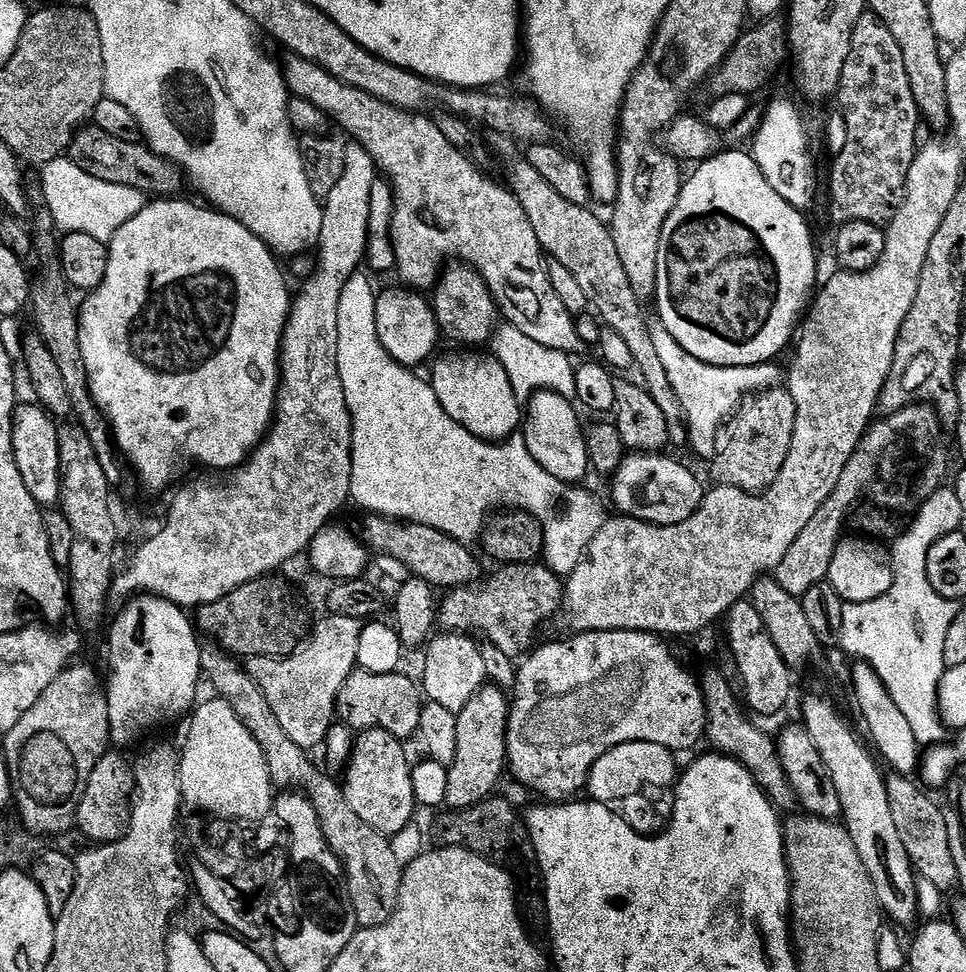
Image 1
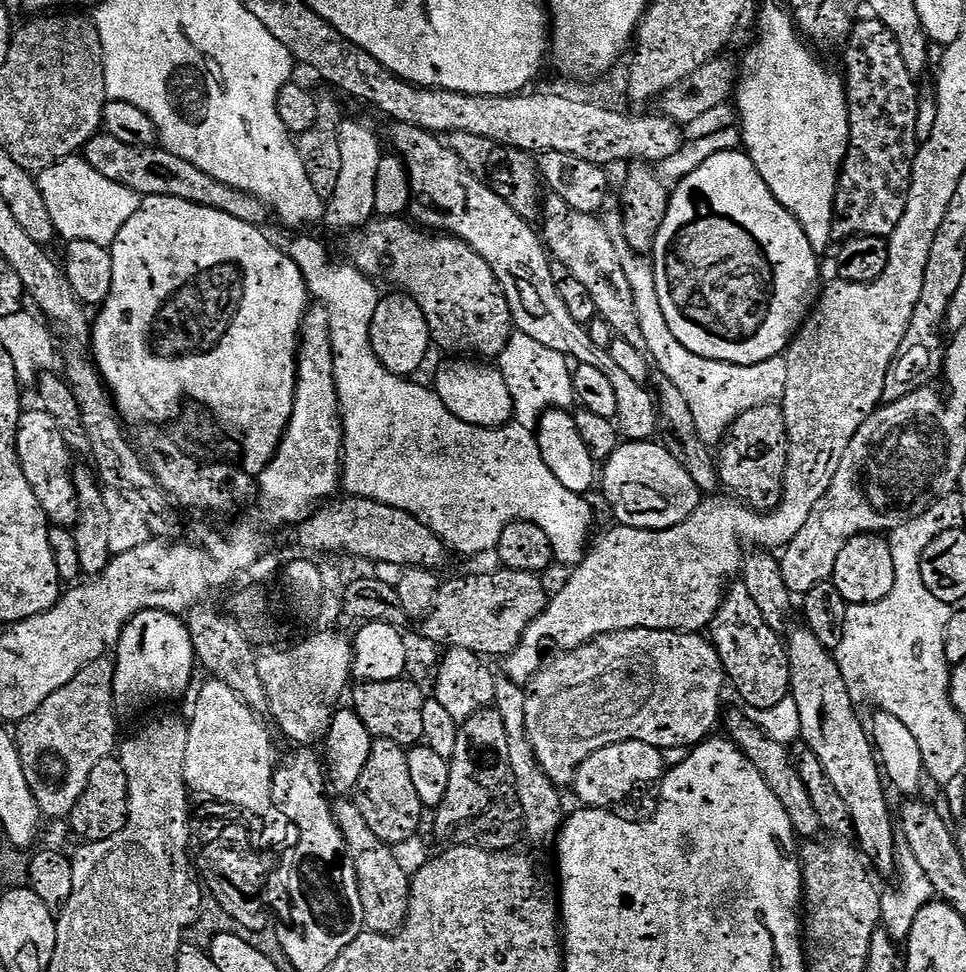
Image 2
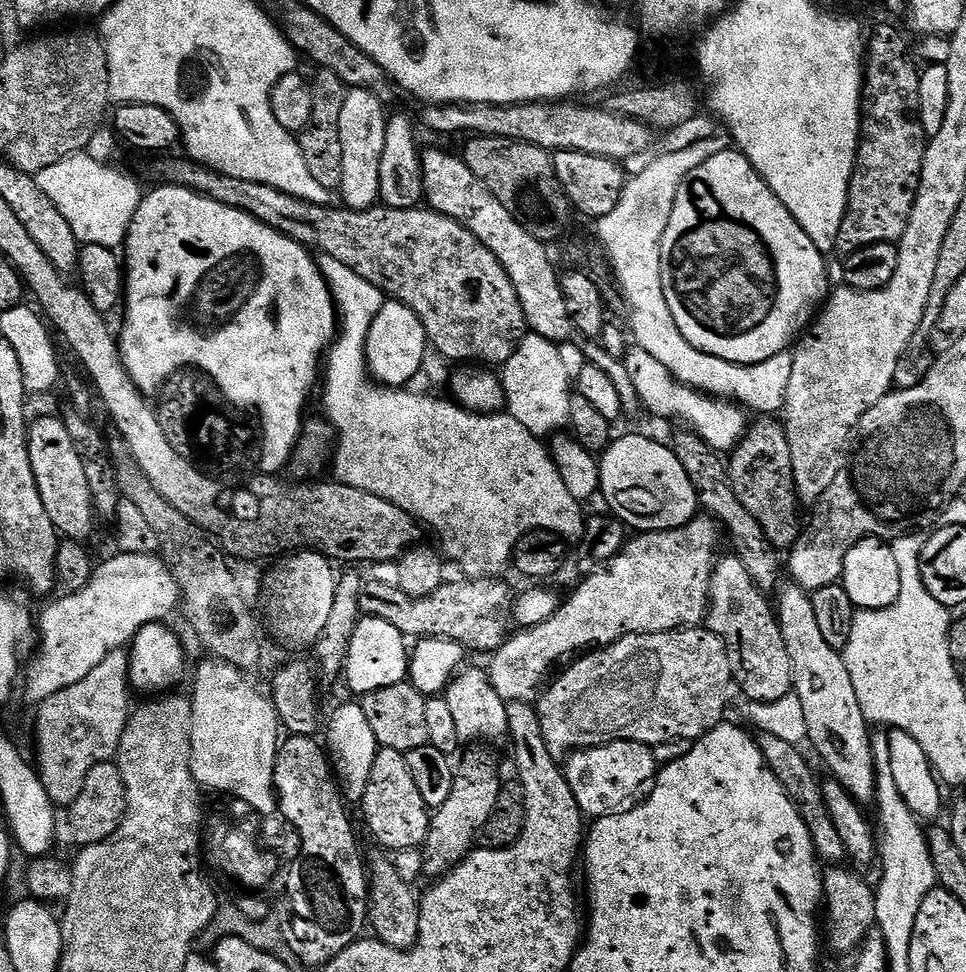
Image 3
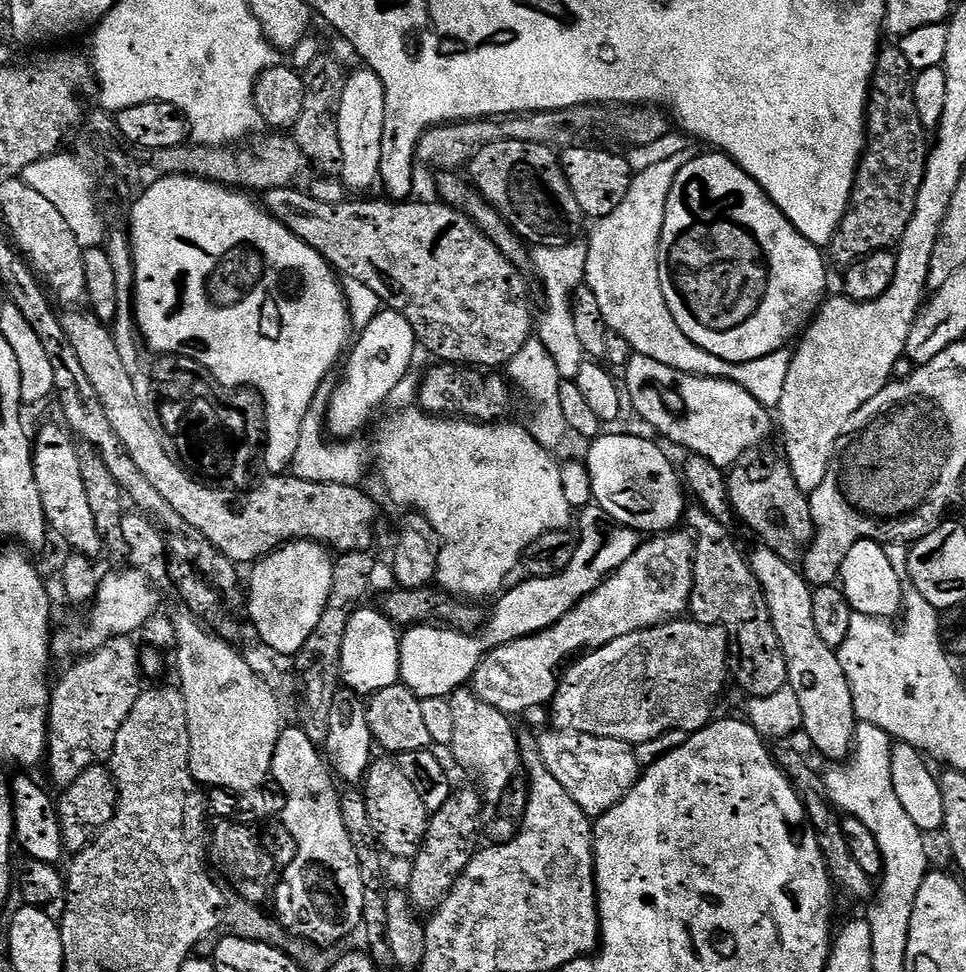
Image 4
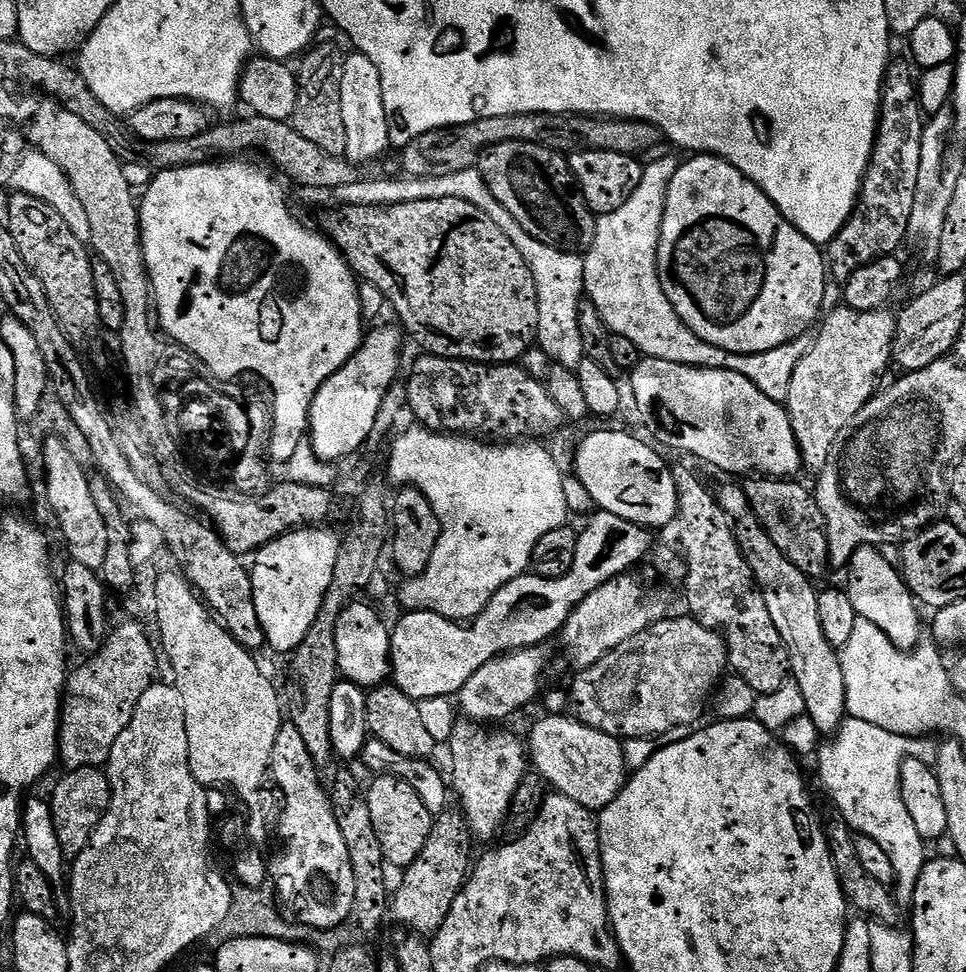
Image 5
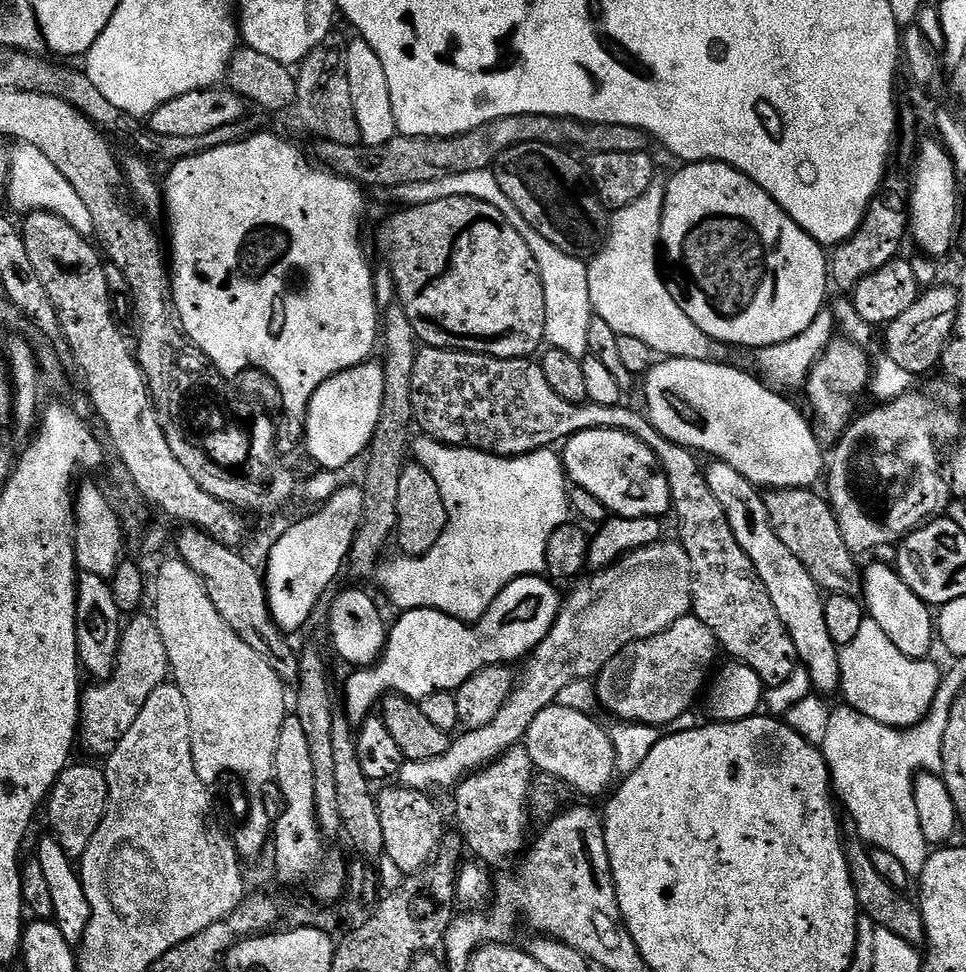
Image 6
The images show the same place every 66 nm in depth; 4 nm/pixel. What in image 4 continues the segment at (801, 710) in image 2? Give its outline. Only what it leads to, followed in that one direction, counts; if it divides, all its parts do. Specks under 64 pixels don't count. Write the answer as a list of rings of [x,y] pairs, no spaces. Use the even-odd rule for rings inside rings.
[[[756,546],[752,556],[750,552],[750,563],[768,603],[774,630],[784,648],[788,667],[787,687],[798,694],[799,705],[802,706],[802,730],[810,736],[815,751],[832,760],[828,762],[847,761],[854,748],[858,723],[854,698],[850,694],[850,682],[846,682],[837,649],[822,642],[815,629],[813,589],[801,569],[774,554],[774,550]]]

